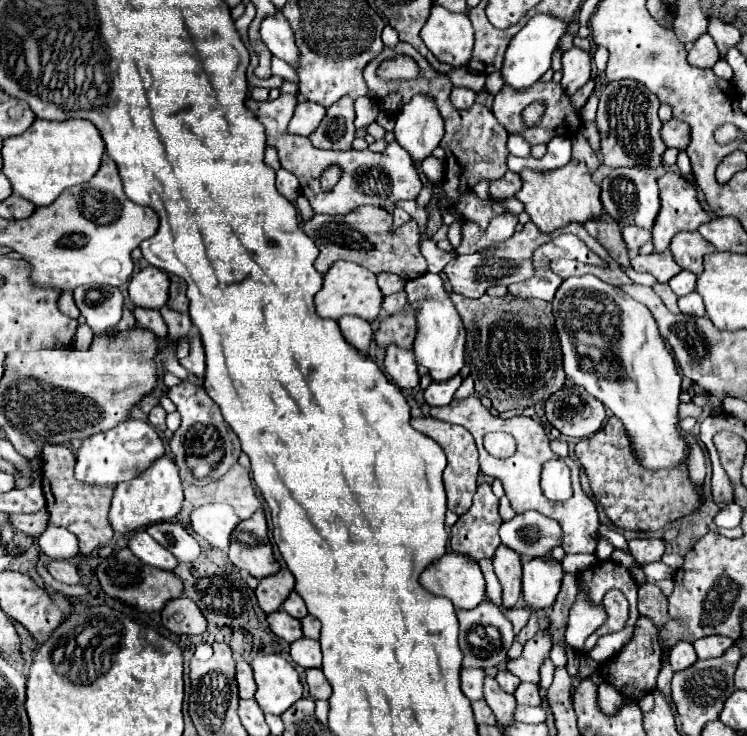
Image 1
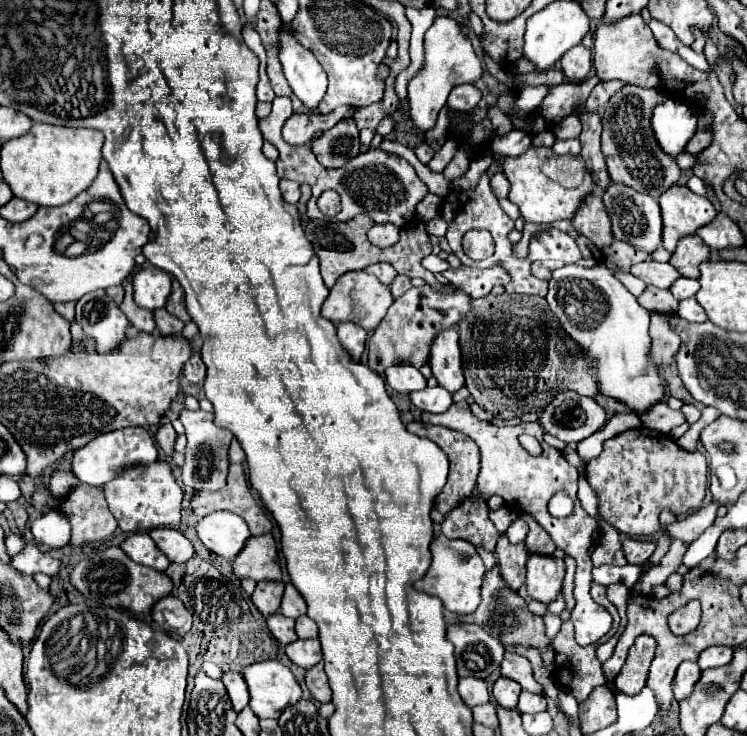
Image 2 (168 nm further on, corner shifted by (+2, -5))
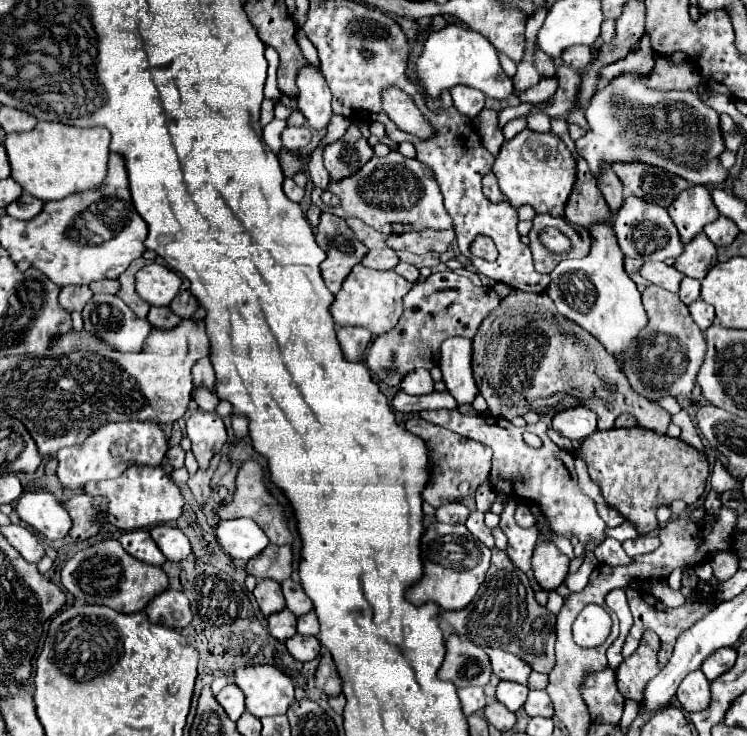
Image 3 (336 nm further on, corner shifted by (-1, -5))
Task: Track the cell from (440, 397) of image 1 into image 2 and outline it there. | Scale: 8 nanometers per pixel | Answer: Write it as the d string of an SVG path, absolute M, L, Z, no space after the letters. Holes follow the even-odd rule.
M426 387L422 391L414 391L410 393L410 401L414 407L418 407L420 411L428 411L428 413L444 413L450 405L452 405L452 395L442 389L442 387Z

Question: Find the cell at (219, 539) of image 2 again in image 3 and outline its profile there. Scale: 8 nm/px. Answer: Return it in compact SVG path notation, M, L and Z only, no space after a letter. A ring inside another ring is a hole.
M249 519L219 521L215 527L215 537L229 557L243 561L259 555L269 545L269 539L259 525Z

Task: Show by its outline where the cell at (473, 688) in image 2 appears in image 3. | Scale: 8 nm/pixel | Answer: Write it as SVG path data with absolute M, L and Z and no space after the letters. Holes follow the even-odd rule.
M463 687L463 689L459 689L459 699L461 699L465 715L479 713L485 707L483 687Z

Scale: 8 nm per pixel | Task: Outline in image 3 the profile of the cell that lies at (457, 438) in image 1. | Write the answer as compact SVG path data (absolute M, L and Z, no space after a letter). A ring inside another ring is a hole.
M411 417L407 419L405 427L415 433L417 437L421 437L423 441L427 441L429 449L431 449L431 461L433 461L433 469L431 469L431 479L427 489L423 491L423 499L433 505L435 509L453 501L459 501L467 495L473 495L477 491L477 487L487 481L489 477L489 469L491 469L491 449L485 447L483 443L477 443L473 439L467 439L463 435L457 435L445 427L433 425L423 421L421 417Z

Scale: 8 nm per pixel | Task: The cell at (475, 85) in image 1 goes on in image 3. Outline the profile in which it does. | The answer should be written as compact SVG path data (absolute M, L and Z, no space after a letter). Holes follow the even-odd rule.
M287 127L281 135L283 139L283 147L291 149L291 151L301 151L307 147L307 143L311 141L311 131L309 127Z

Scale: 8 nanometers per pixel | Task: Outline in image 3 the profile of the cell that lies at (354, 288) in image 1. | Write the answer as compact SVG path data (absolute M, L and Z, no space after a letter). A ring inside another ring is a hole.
M355 265L347 275L341 291L335 295L329 313L337 325L357 325L369 329L373 335L381 335L397 325L403 313L403 295L411 287L413 285L407 285L407 281L397 277L395 271L373 271L363 265Z

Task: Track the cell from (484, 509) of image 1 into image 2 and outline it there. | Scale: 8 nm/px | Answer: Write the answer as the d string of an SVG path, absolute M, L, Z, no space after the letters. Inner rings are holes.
M468 497L442 521L444 535L452 539L466 539L474 545L484 545L488 551L494 551L500 533L488 519L488 505L484 499Z

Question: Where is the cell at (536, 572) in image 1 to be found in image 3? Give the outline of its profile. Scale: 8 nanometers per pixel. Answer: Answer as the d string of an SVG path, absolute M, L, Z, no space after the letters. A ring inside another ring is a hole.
M537 543L533 551L533 573L543 591L555 591L569 573L569 557L555 543Z

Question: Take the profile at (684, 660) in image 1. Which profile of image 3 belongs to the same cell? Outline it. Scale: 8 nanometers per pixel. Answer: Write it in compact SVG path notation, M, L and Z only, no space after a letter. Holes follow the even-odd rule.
M701 669L689 673L685 677L685 681L681 681L681 685L677 689L677 701L681 703L681 707L687 713L701 711L709 705L709 701L711 701L709 681L707 681L707 677L703 675Z

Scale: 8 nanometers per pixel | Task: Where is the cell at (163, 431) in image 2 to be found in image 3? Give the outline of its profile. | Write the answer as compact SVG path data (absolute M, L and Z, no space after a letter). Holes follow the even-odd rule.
M173 445L173 447L169 447L169 451L167 451L167 459L169 459L169 463L171 463L175 469L183 467L183 459L185 459L185 451L183 451L183 447L181 447L181 445Z

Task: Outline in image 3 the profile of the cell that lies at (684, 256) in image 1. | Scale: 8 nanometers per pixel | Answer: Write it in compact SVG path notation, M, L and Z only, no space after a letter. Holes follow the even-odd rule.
M699 233L697 237L693 237L683 253L675 259L675 267L687 275L687 277L693 277L693 279L703 279L705 273L717 263L717 251L715 251L715 245L703 235Z

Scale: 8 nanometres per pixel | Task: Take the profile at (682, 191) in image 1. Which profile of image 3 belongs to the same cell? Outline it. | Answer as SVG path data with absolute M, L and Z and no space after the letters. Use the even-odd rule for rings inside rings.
M695 185L673 199L669 205L669 215L679 231L681 243L687 245L707 223L713 223L719 217L719 211L711 201L709 187Z

